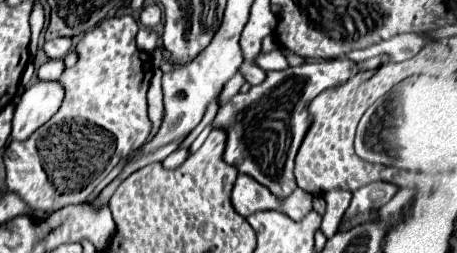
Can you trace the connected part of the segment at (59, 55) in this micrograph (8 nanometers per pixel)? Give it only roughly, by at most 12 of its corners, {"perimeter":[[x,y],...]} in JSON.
{"perimeter":[[69,37],[47,41],[43,51],[49,59],[63,59],[71,49]]}

